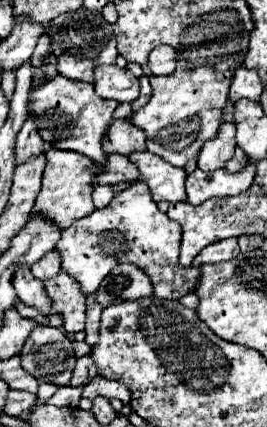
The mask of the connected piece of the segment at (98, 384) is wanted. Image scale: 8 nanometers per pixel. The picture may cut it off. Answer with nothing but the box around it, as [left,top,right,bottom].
[83,376,131,404]

